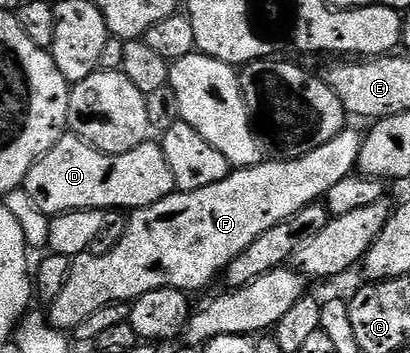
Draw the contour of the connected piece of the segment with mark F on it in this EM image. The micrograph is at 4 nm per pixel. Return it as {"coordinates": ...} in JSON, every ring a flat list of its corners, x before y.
{"coordinates":[[353,127,343,128,332,142,312,150,295,160,285,158,267,159,251,168,232,170,224,182,216,182,213,186,204,186,204,190,191,192,173,191,160,202,147,208,135,208,129,213,130,221,126,224,126,233,118,240,115,248,107,250,103,256,87,254,73,257,68,274,68,282,64,282,64,290,49,305,48,319,50,325,61,332,73,333,80,322,96,314,109,304,125,304,138,300,144,294,161,288,175,288,187,294,195,294,206,288,214,279,225,273,228,262,240,254,240,250,248,250,264,230,272,230,280,222,292,218,301,208,321,201,340,178,351,175,357,169,358,155,362,149,363,133,353,132]]}

